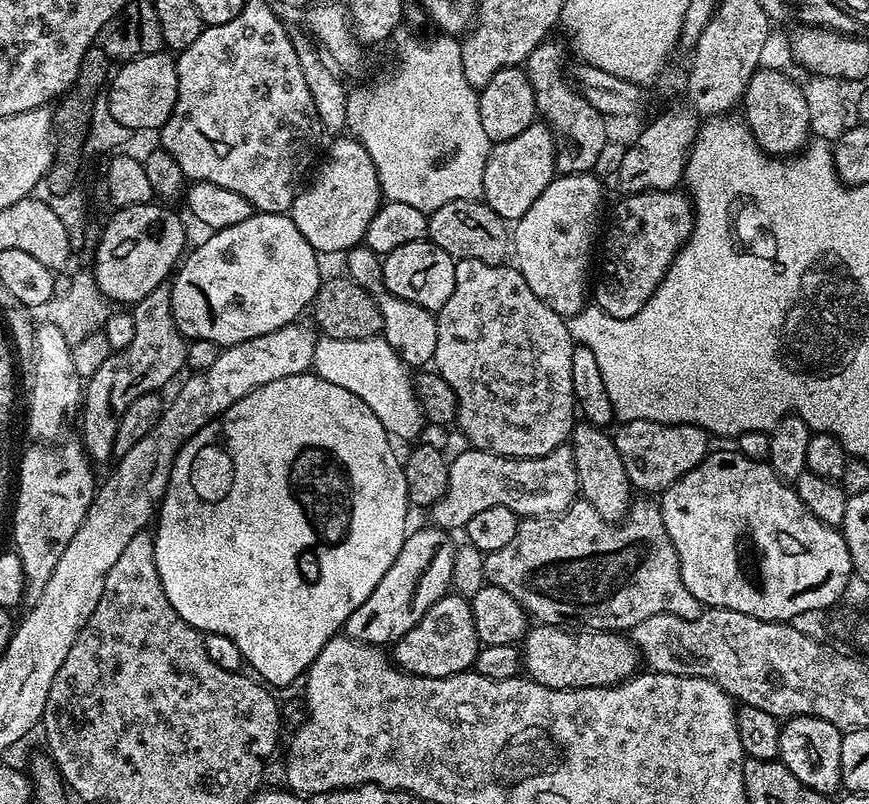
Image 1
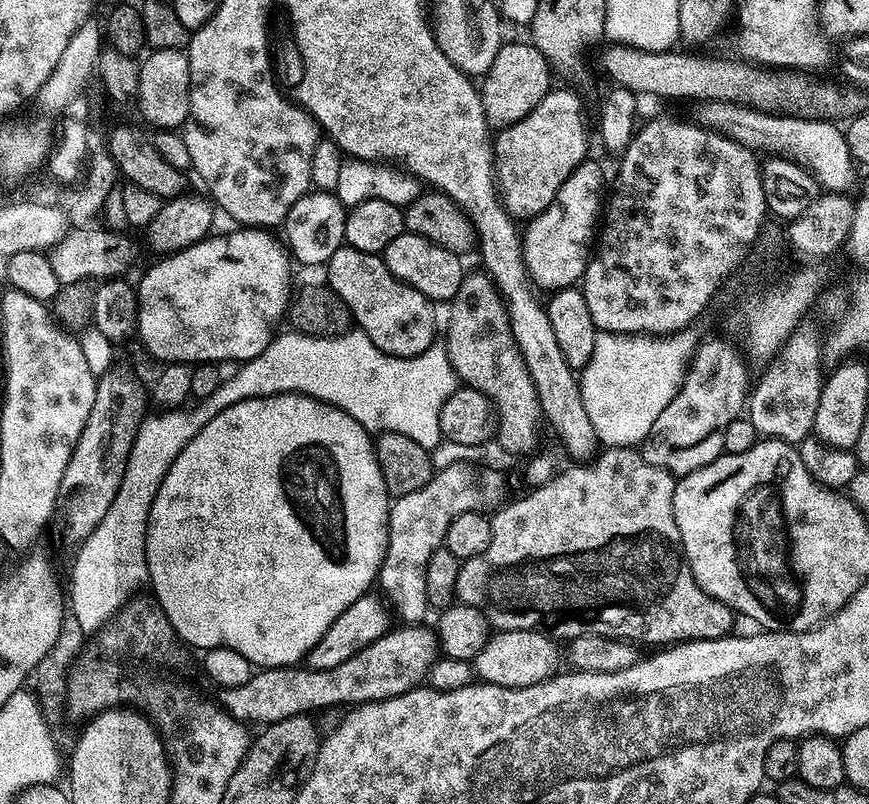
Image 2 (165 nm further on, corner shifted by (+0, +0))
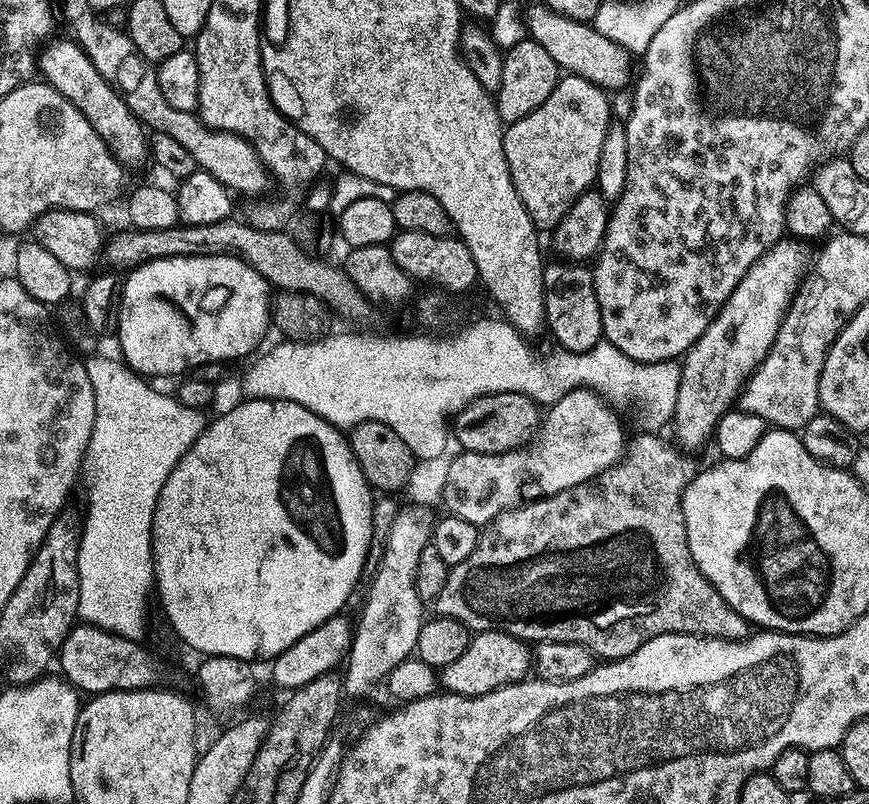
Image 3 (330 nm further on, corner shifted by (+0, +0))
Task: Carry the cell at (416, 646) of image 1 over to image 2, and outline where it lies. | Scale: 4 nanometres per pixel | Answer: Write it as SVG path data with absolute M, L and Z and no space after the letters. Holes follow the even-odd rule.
M412 622L400 626L404 628L393 627L385 636L354 654L354 658L346 658L342 666L334 666L330 670L314 670L307 666L261 668L253 671L246 682L224 688L218 702L236 720L267 726L286 718L315 713L315 708L336 708L339 704L355 706L401 696L423 685L438 659L438 636L431 627L424 626L423 623Z

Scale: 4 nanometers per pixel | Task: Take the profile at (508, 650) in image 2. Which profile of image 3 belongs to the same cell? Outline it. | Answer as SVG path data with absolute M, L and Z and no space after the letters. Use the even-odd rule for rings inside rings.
M478 632L469 639L466 651L450 666L439 669L438 684L454 696L481 696L508 684L518 684L530 672L530 648L525 641L505 632Z

